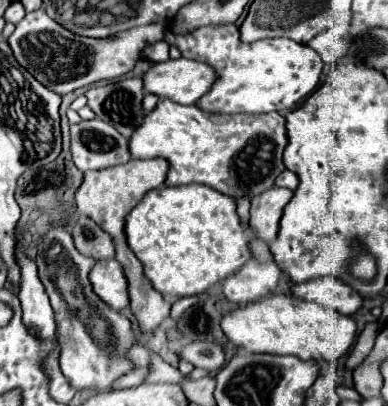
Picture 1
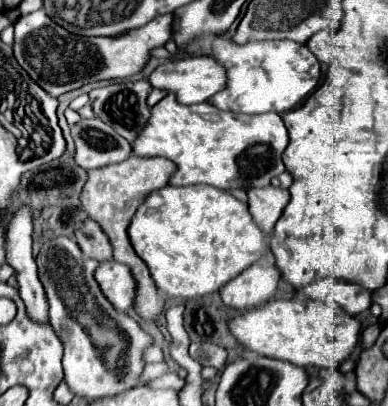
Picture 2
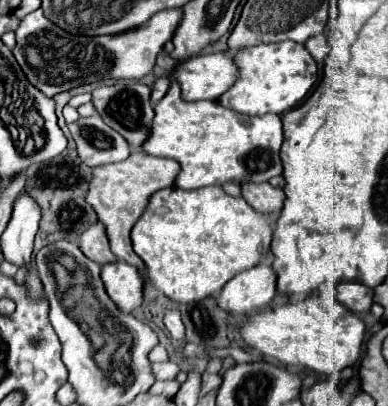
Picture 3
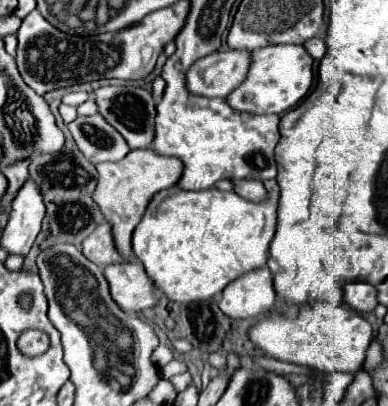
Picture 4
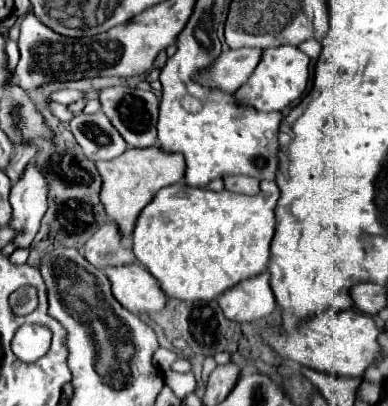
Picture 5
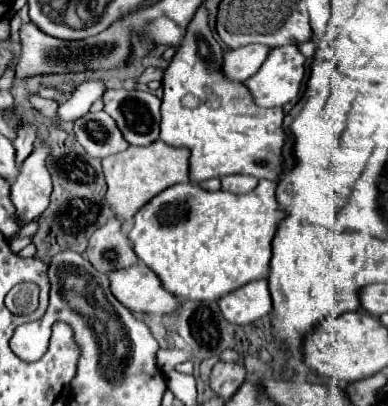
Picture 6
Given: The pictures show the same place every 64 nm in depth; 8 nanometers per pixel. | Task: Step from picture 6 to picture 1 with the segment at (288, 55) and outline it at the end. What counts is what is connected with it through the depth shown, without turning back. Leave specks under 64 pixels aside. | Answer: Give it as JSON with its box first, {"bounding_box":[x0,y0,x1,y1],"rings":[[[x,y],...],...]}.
{"bounding_box":[166,24,322,114],"rings":[[[234,24],[220,28],[198,28],[188,36],[172,36],[172,32],[168,30],[166,42],[176,44],[184,58],[204,60],[206,64],[212,64],[216,72],[220,72],[216,88],[212,88],[212,92],[208,92],[208,96],[198,102],[202,110],[220,114],[264,114],[274,110],[292,110],[318,86],[322,72],[322,58],[310,46],[298,44],[288,38],[244,44],[236,34]]]}

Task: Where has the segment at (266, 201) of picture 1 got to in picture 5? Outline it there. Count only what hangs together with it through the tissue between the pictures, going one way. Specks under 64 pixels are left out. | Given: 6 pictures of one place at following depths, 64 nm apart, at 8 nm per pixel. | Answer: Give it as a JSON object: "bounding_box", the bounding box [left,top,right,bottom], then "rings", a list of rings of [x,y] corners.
{"bounding_box":[224,176,260,194],"rings":[[[226,176],[224,178],[224,188],[236,194],[256,194],[260,192],[260,182],[252,176]]]}

